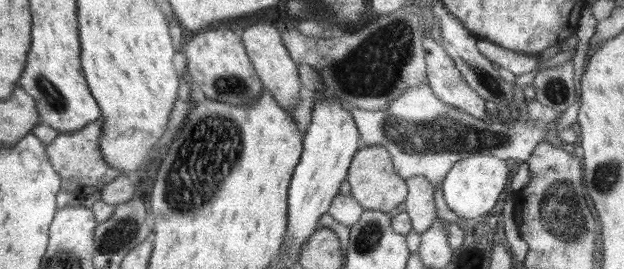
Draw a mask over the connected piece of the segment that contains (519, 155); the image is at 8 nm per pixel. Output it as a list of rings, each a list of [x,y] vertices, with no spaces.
[[[428,81],[417,87],[409,87],[397,99],[389,102],[387,109],[372,112],[352,108],[350,116],[359,130],[362,143],[385,148],[391,156],[394,170],[404,180],[423,176],[434,185],[434,189],[442,185],[452,165],[465,157],[489,154],[507,161],[526,162],[551,127],[539,120],[521,120],[515,114],[508,121],[495,119],[491,124],[486,124],[469,113],[444,104],[432,92]]]

